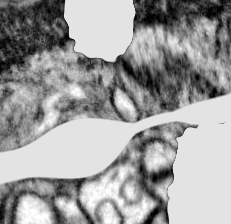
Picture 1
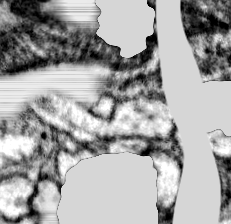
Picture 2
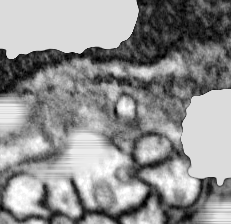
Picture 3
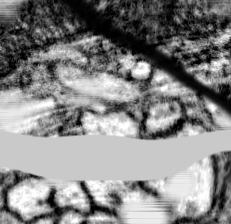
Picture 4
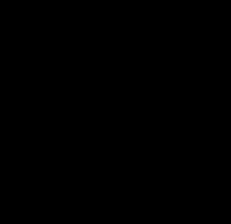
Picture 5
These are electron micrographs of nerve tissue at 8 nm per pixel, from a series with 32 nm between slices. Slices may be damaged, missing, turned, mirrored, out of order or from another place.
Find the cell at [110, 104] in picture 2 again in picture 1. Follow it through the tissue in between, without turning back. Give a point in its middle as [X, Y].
[125, 105]

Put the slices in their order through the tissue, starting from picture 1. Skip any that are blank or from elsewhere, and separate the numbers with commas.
1, 3, 4, 2

